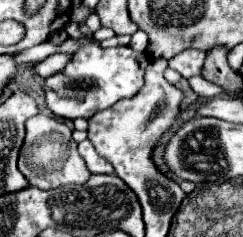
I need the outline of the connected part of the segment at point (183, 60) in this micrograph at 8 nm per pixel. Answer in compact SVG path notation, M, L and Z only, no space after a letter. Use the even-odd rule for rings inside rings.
M182 52L180 56L174 56L170 60L170 68L176 70L182 78L200 76L204 58L206 58L206 52Z

